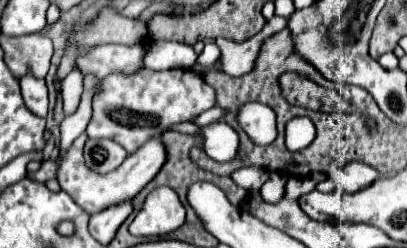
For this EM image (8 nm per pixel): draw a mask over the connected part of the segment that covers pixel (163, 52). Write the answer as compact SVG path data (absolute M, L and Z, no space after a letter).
M150 39L148 41L148 51L144 55L144 67L154 69L154 71L162 71L162 69L190 69L198 55L192 47L176 43L176 41L158 41L158 39Z

